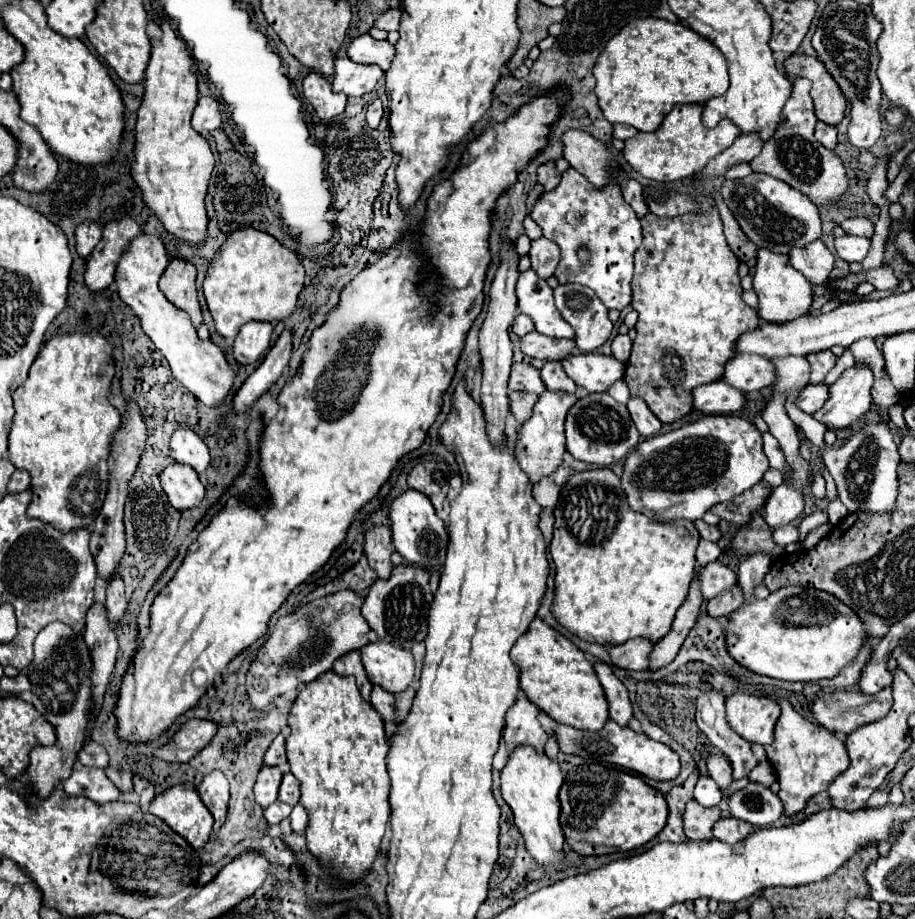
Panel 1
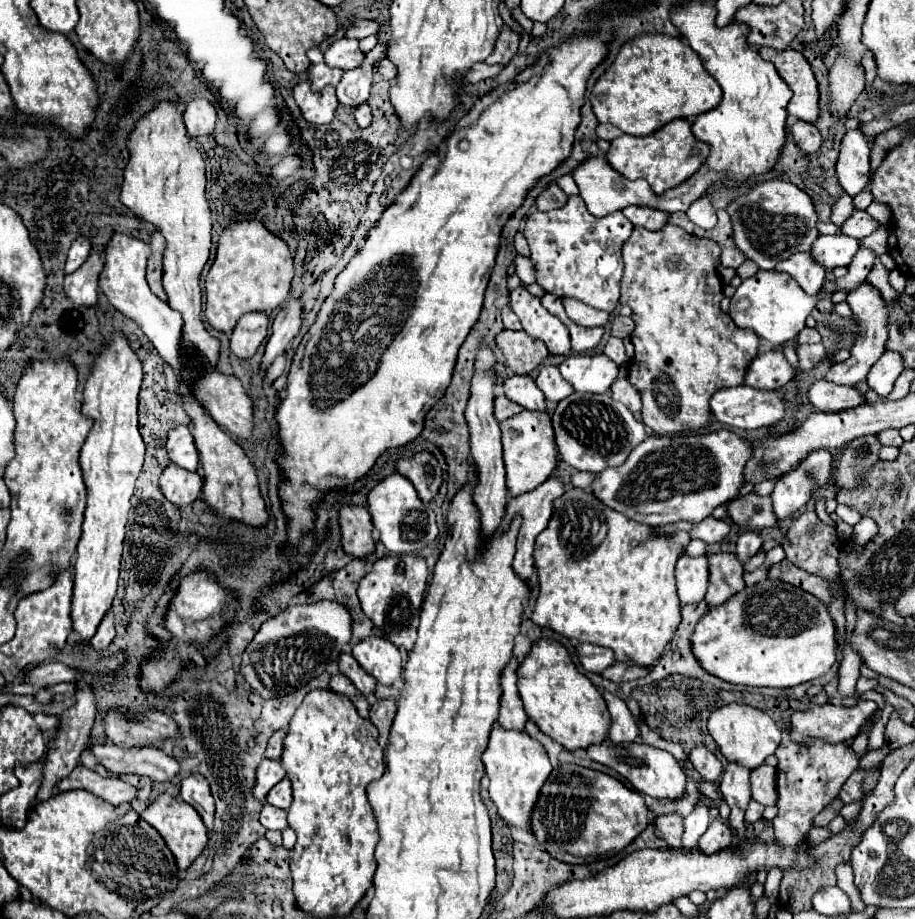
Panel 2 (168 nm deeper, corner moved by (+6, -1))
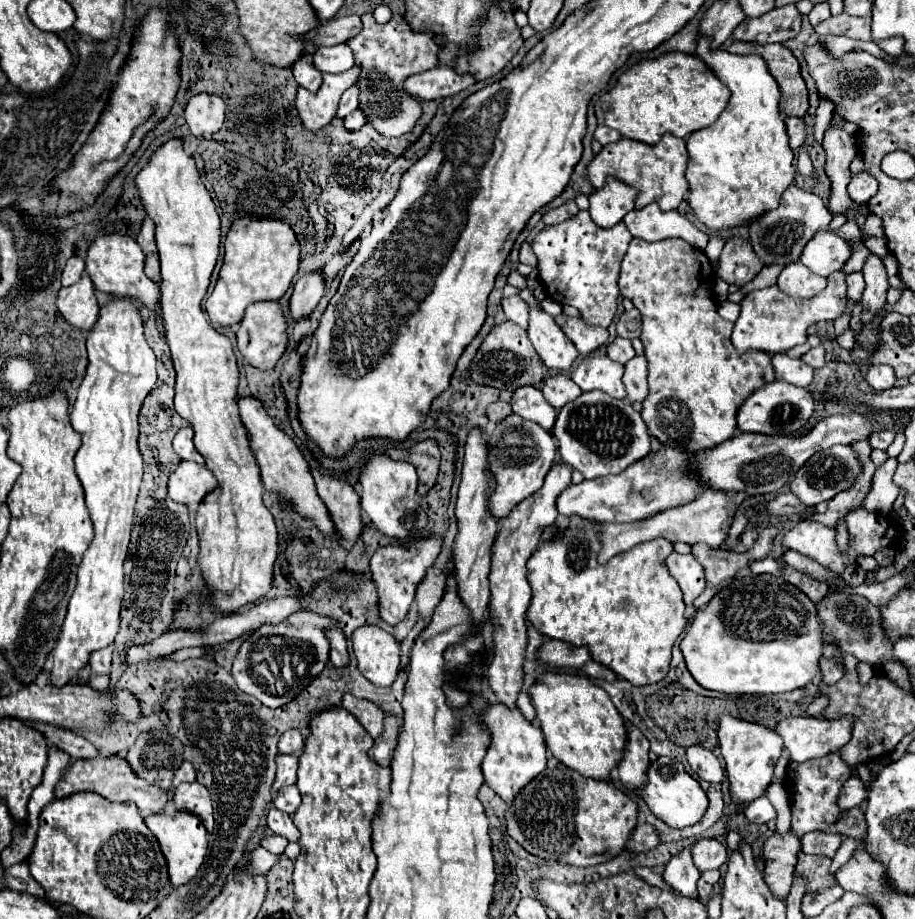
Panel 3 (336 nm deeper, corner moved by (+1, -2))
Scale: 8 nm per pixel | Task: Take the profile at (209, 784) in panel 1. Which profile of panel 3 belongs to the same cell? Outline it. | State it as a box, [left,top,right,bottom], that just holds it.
[174,782,214,832]

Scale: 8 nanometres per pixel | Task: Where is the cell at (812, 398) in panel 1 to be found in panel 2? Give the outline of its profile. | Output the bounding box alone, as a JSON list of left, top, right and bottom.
[809,379,865,411]

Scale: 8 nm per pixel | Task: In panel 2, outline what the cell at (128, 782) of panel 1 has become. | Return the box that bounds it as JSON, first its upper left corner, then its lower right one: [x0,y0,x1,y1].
[79,747,109,777]

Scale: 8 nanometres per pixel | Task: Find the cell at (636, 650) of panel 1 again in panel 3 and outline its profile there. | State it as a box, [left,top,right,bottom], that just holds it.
[538,640,592,668]

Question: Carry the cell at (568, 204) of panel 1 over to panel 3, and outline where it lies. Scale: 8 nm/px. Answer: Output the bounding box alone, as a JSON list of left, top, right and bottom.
[532,210,632,328]

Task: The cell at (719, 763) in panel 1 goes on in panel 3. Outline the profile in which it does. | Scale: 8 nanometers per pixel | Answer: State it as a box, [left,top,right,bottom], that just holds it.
[686,746,724,782]

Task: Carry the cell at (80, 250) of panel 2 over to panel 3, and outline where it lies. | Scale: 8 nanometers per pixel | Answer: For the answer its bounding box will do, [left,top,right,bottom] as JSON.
[62,256,86,286]

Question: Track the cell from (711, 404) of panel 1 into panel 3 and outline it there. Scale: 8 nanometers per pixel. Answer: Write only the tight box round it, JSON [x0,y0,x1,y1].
[736,382,814,434]

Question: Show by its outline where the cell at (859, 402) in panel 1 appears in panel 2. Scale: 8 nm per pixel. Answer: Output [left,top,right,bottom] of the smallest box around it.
[827,283,889,385]

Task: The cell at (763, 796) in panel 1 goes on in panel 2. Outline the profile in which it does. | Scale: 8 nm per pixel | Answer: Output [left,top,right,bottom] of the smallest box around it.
[745,801,765,823]

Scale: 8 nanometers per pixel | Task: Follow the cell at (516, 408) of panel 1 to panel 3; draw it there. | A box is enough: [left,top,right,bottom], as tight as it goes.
[486,402,512,422]

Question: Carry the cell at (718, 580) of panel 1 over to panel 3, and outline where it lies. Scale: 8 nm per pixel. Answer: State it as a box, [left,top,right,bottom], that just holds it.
[666,552,706,606]

